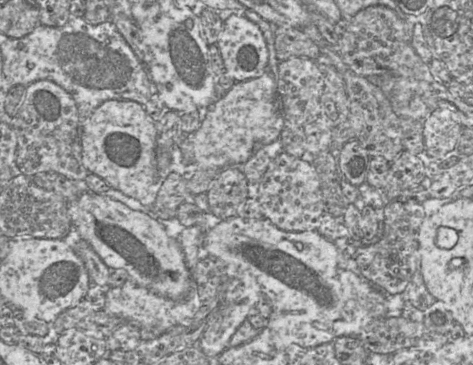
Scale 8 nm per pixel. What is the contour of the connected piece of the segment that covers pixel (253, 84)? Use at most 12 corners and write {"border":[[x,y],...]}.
{"border":[[269,71],[235,82],[205,110],[193,162],[241,165],[280,139]]}

